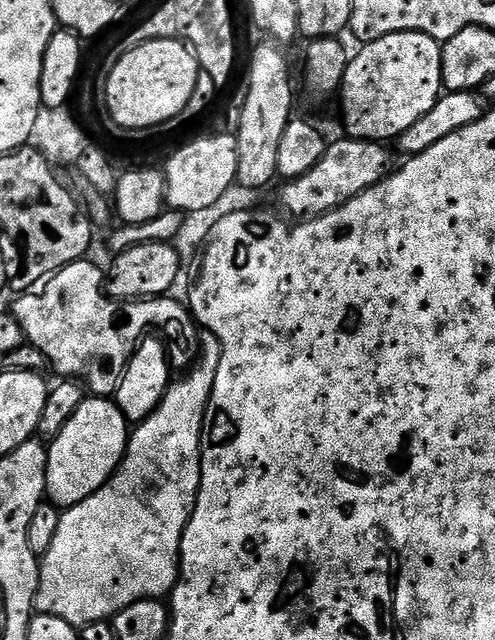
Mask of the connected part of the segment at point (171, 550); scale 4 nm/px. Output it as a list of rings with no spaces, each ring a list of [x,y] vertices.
[[[201,331],[198,336],[198,355],[195,357],[194,363],[181,375],[185,375],[181,380],[176,378],[169,383],[166,394],[154,410],[154,414],[150,414],[140,424],[131,429],[128,438],[128,449],[124,451],[124,458],[120,462],[120,467],[112,473],[110,479],[97,492],[90,494],[90,498],[78,502],[73,508],[67,509],[61,515],[58,522],[58,534],[54,534],[54,542],[50,542],[50,550],[44,552],[38,564],[35,607],[43,615],[57,616],[63,620],[83,622],[84,624],[92,624],[96,620],[111,621],[116,613],[126,610],[126,606],[130,606],[139,600],[159,600],[167,597],[172,589],[176,587],[176,580],[180,577],[182,538],[192,517],[192,512],[196,509],[196,495],[200,489],[200,439],[204,429],[204,415],[208,409],[208,400],[212,397],[212,391],[214,390],[214,378],[218,378],[219,361],[220,343],[218,338],[214,338],[214,334]]]

